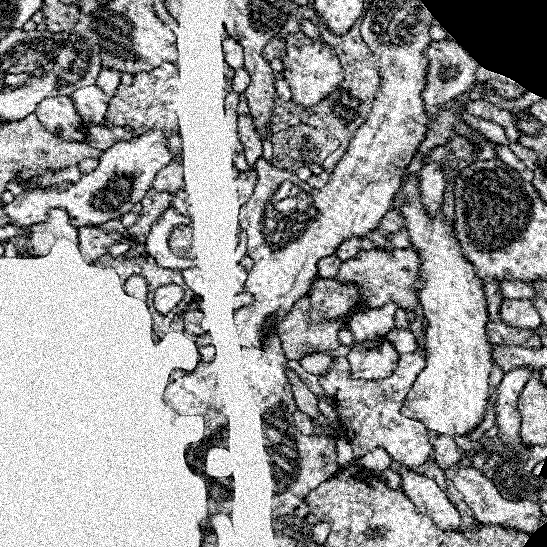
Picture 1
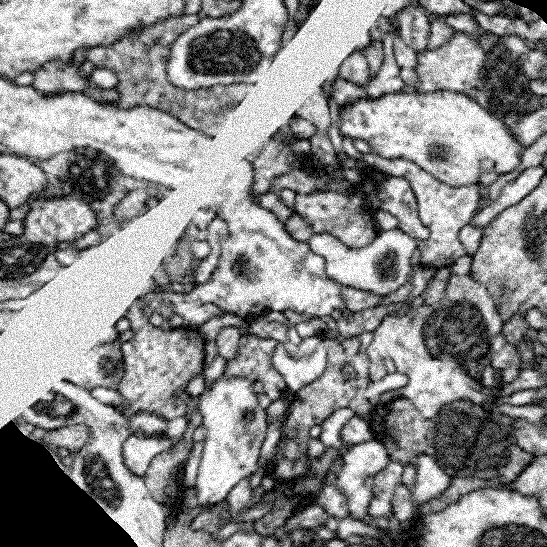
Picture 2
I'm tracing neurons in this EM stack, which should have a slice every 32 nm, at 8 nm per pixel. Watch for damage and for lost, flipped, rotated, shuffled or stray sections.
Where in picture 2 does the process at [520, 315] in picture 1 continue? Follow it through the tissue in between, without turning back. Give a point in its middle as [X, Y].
[355, 68]

